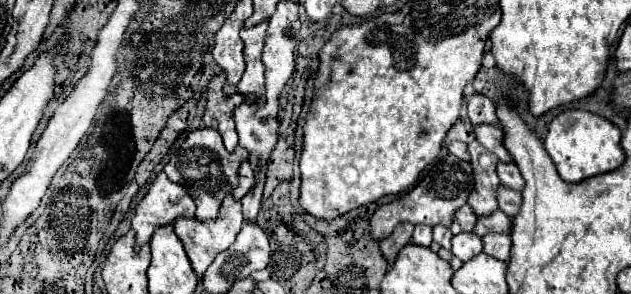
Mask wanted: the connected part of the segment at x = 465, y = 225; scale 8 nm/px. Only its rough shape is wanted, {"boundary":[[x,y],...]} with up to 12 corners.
{"boundary":[[465,204],[451,224],[451,232],[473,232],[475,212]]}

